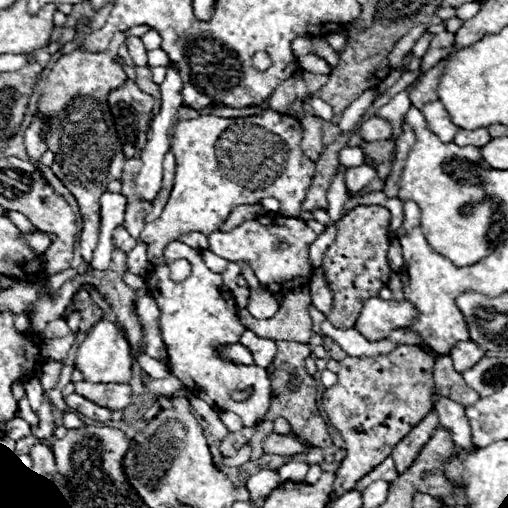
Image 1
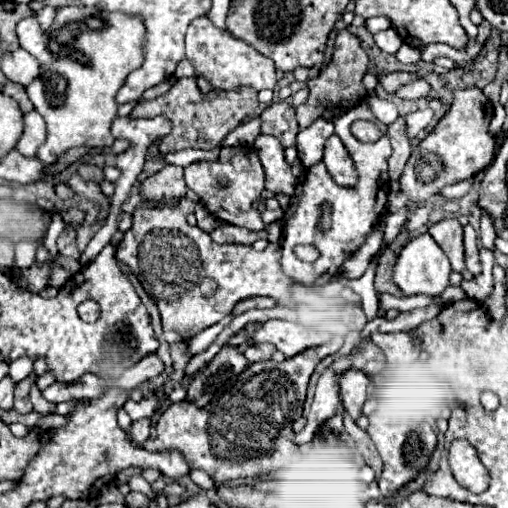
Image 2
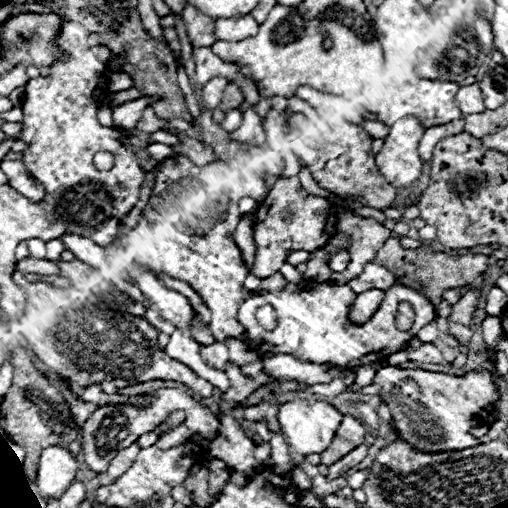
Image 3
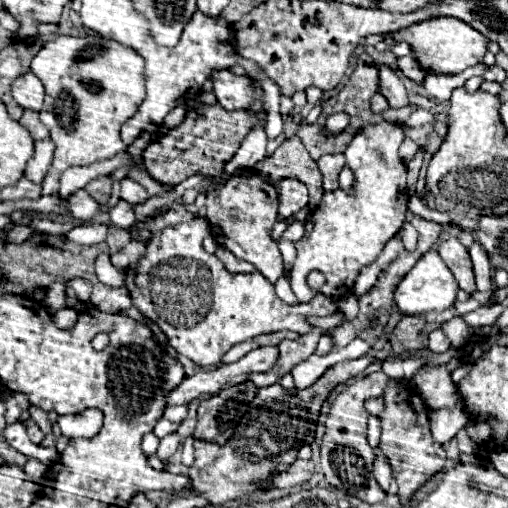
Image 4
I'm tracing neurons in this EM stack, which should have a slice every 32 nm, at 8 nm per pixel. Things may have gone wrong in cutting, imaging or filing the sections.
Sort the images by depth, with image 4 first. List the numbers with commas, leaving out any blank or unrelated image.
4, 1, 3, 2

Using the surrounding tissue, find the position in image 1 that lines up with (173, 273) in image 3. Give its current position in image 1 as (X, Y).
(176, 168)

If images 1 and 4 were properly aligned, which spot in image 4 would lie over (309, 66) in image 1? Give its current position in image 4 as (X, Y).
(76, 299)

